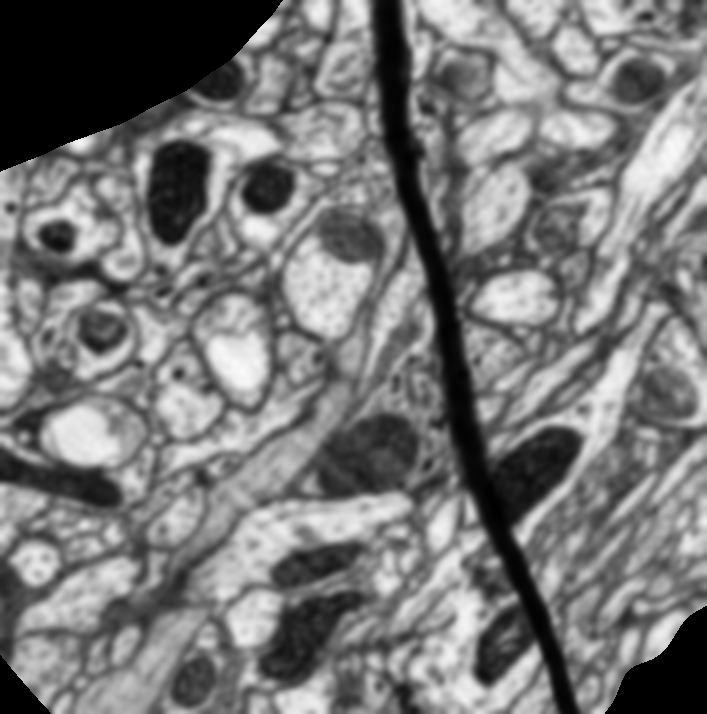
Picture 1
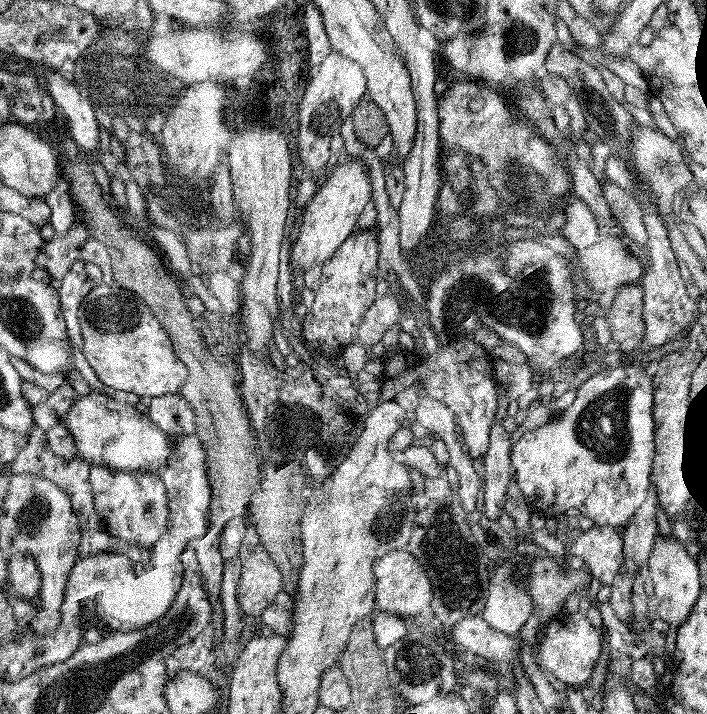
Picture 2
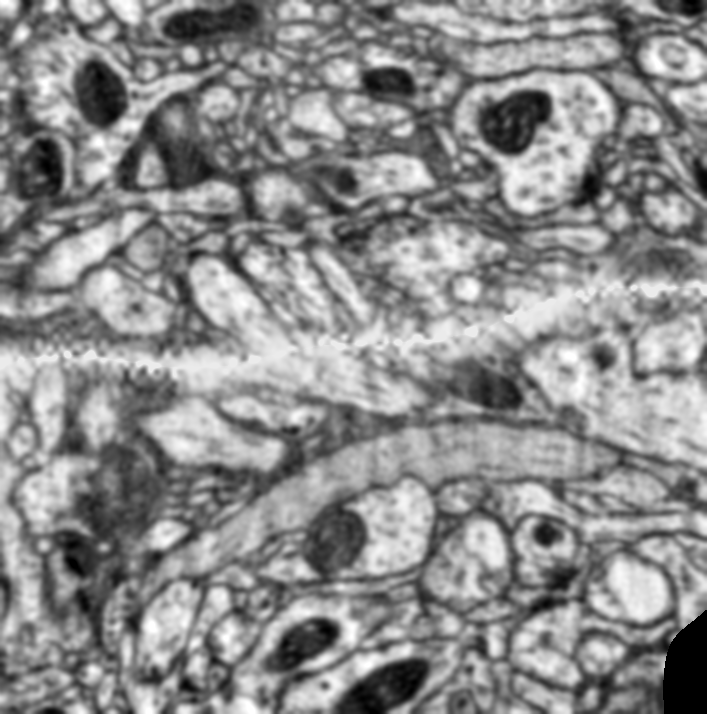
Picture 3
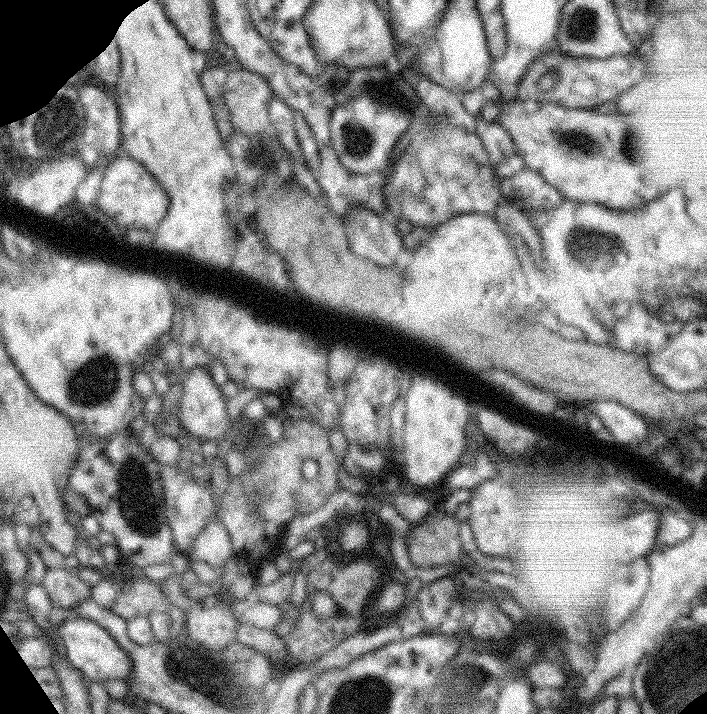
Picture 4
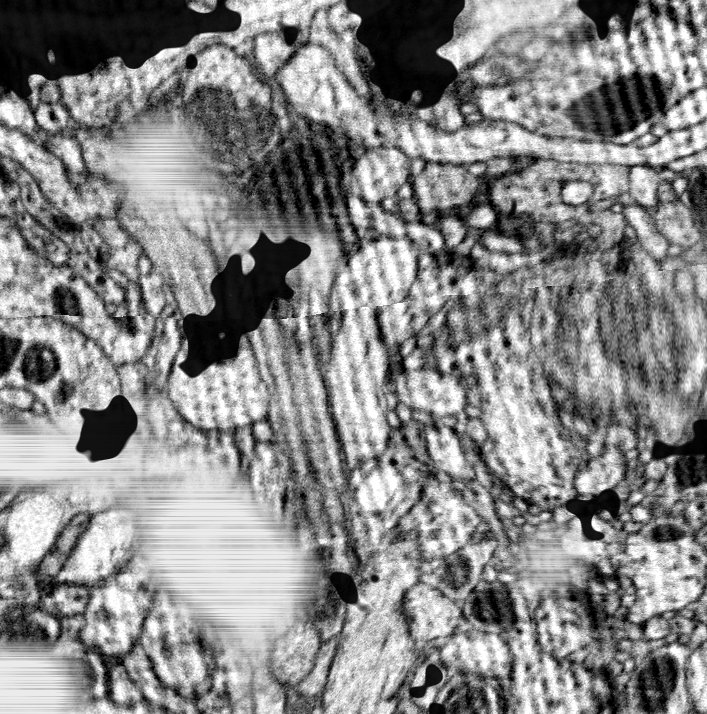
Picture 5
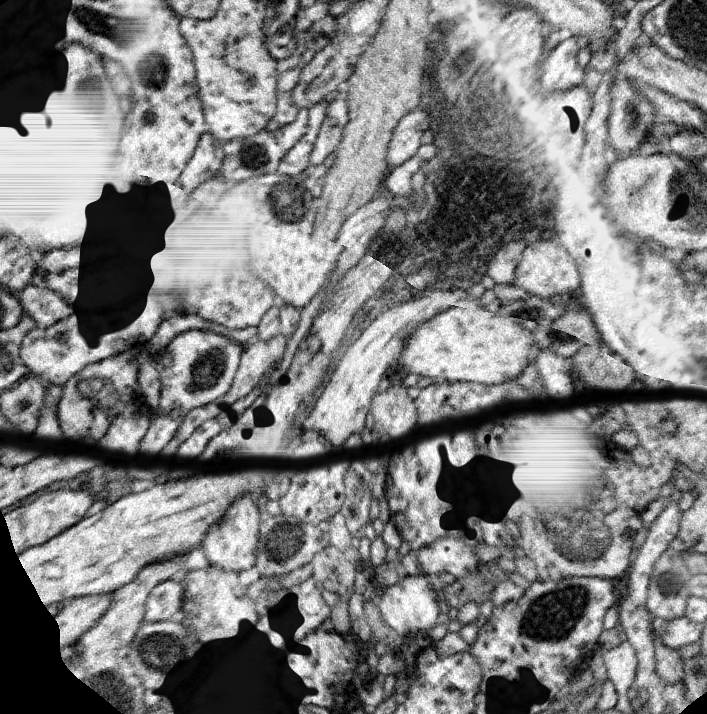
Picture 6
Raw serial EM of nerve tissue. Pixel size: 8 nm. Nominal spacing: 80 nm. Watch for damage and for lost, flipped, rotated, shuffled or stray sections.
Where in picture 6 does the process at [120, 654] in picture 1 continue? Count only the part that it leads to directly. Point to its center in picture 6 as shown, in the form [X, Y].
[76, 619]

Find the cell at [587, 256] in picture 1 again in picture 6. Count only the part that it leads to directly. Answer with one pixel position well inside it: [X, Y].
[607, 366]

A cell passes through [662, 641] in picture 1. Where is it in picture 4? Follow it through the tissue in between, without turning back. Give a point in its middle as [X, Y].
[88, 647]

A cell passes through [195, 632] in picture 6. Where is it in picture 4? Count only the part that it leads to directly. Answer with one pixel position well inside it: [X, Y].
[42, 193]

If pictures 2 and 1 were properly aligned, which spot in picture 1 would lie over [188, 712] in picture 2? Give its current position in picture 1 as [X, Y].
[17, 560]

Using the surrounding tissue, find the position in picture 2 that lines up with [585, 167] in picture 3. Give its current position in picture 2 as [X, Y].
[561, 501]

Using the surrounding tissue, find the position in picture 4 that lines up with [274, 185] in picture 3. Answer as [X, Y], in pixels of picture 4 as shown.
[301, 496]

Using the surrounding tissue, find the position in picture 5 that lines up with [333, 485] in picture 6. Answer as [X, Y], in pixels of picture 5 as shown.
[454, 514]

